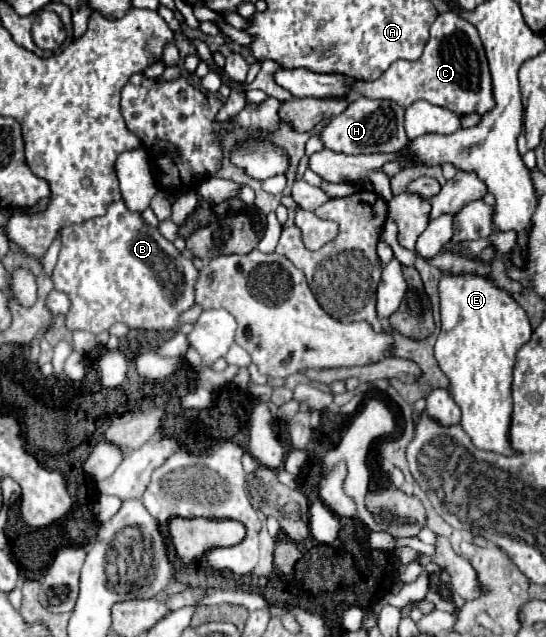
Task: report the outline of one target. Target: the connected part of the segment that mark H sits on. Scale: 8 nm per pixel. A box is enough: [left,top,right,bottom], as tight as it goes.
[321,98,407,154]

